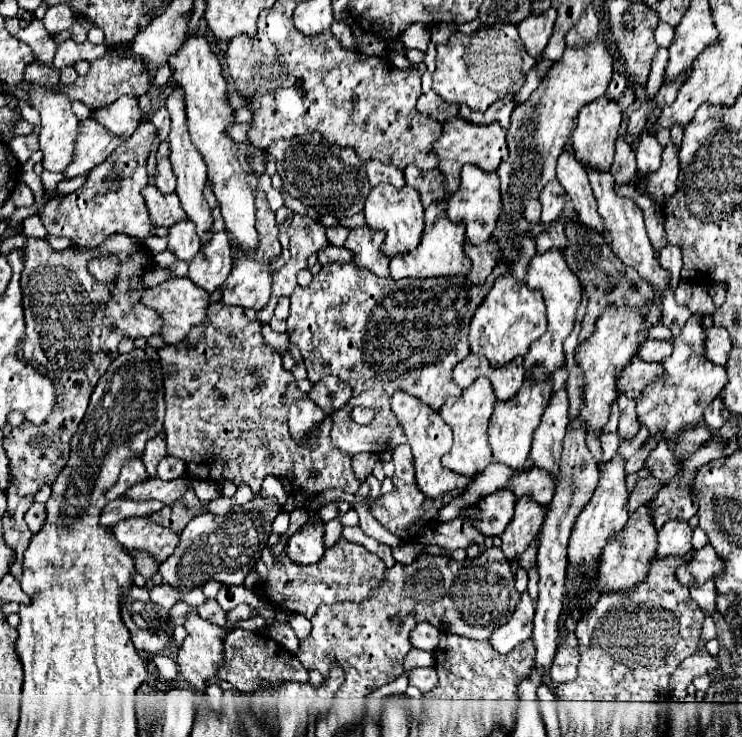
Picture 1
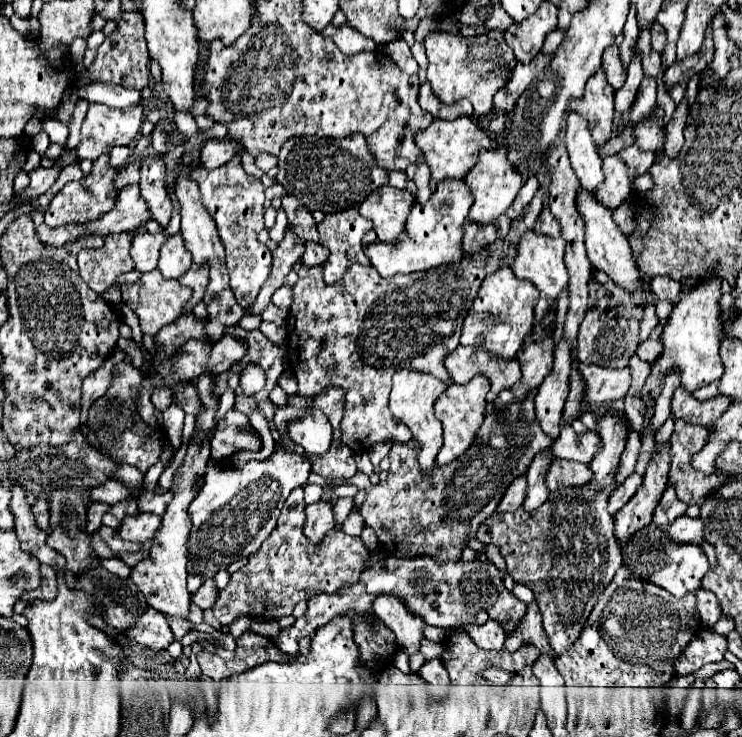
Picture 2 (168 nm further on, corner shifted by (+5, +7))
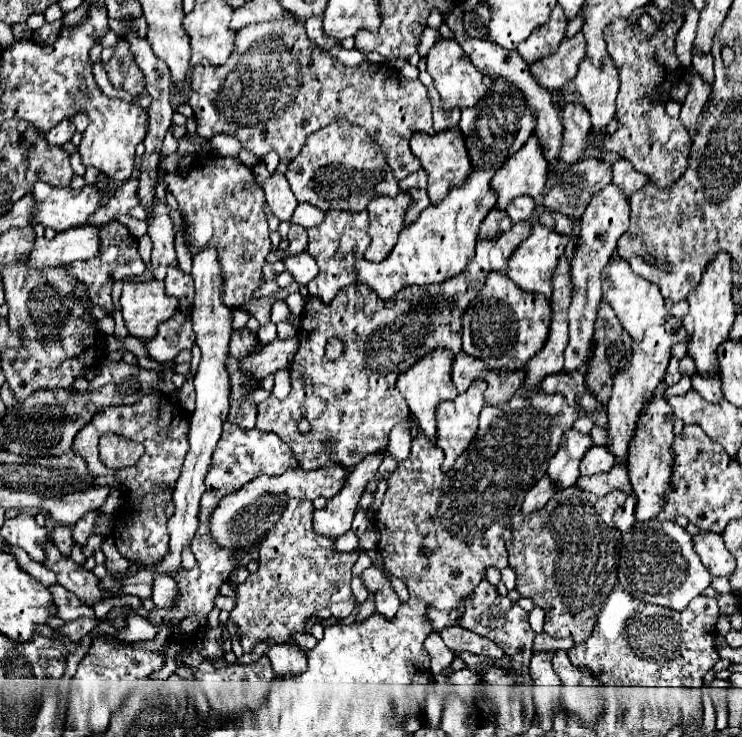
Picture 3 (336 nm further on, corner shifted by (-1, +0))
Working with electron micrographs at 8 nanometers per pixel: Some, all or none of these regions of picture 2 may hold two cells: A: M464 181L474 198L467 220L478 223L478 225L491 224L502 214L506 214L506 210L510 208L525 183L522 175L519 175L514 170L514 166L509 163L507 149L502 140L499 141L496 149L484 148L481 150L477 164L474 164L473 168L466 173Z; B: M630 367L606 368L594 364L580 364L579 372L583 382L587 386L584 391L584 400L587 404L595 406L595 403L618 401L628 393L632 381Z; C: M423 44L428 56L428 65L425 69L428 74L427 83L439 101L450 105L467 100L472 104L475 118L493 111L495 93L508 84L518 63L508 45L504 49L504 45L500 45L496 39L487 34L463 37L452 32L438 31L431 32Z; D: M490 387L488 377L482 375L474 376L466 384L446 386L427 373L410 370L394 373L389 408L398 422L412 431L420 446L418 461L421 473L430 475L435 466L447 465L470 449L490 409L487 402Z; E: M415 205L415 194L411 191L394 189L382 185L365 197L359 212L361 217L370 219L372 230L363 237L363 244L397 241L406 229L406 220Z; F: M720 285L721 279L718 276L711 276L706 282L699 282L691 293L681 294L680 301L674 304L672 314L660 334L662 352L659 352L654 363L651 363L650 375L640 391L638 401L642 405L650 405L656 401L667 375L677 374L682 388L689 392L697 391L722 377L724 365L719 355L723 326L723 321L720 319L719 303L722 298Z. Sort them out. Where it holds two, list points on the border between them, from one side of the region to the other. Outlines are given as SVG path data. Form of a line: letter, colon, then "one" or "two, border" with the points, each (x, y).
A: one
B: one
C: one
D: two, border (447, 386), (433, 405), (434, 415), (442, 428), (442, 444), (435, 456), (437, 465)
E: one
F: one

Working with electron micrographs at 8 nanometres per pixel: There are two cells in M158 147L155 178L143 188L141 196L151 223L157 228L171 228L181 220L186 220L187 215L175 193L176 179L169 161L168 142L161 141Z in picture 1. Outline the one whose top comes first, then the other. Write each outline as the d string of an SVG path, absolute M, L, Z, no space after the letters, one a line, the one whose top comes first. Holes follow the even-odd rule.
M161 141L156 152L156 172L155 178L151 179L150 184L159 190L160 195L171 195L175 193L176 179L171 167L168 156L168 142Z
M147 184L143 188L141 196L143 196L143 201L148 210L148 217L157 228L171 228L181 220L187 219L176 193L160 195L157 188L154 188L152 184Z

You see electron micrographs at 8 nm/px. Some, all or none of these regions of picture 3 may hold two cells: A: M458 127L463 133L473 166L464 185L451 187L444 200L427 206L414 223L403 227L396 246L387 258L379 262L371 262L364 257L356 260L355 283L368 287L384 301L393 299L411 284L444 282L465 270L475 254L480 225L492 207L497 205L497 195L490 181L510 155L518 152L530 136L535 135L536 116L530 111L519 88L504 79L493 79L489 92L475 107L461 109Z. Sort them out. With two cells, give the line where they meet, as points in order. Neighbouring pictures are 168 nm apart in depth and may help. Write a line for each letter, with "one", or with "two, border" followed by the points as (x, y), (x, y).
A: one

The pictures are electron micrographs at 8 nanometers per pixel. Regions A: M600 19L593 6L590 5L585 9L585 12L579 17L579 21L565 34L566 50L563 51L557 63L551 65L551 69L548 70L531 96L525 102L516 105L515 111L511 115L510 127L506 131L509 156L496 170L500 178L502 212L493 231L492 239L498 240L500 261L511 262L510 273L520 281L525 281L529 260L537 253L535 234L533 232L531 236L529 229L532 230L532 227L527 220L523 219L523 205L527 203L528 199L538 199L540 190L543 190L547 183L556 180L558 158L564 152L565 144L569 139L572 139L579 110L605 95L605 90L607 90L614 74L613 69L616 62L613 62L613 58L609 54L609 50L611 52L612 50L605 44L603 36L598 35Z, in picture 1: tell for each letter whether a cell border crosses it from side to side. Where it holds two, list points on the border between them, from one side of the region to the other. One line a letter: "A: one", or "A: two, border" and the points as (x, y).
A: two, border (597, 34), (592, 40), (589, 40), (582, 46), (566, 47)

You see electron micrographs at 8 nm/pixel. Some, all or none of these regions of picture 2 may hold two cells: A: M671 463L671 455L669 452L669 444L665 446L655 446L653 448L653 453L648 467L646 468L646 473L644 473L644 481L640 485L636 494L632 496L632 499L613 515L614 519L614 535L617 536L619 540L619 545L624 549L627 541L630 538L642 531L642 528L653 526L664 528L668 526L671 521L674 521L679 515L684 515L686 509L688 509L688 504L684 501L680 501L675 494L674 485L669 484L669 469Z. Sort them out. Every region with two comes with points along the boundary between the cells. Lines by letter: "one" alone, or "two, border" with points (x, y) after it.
A: two, border (668, 483), (654, 507), (652, 513), (653, 523)

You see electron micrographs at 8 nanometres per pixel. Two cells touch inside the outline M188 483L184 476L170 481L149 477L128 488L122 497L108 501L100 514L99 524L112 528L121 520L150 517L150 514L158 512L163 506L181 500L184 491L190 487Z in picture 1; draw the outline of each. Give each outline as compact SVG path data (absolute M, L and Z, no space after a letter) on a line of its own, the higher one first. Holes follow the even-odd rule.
M184 476L170 481L158 477L149 477L144 482L139 482L128 488L122 497L140 502L159 500L165 505L170 505L181 500L184 491L190 487L188 483L189 481Z
M123 497L116 498L113 501L108 501L104 506L99 519L99 524L103 527L112 528L117 522L134 517L150 517L153 512L158 512L166 506L164 502L159 500L149 501L134 501L124 499Z

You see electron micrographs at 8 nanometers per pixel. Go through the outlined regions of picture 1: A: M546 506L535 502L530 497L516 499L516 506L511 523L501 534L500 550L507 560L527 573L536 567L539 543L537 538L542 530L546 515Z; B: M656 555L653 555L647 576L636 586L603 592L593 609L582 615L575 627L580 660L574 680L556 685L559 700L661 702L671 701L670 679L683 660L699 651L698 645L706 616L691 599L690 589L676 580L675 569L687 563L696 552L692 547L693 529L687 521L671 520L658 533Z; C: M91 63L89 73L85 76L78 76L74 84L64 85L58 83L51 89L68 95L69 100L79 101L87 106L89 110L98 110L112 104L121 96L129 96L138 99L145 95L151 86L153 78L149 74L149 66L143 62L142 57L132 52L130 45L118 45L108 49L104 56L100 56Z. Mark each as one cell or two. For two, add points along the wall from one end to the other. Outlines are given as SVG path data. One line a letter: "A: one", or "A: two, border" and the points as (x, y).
A: two, border (536, 540), (524, 550), (514, 562)
B: two, border (692, 547), (681, 557), (672, 554), (656, 555)
C: one

